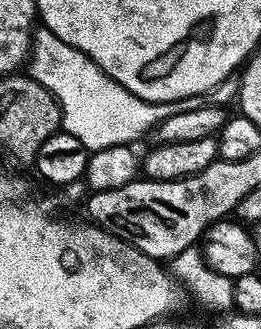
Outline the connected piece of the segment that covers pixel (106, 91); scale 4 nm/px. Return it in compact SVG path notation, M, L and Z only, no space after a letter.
M41 26L32 40L32 58L26 64L27 74L58 101L64 118L63 130L73 135L89 153L115 147L131 147L148 137L156 126L178 114L192 113L205 107L201 97L190 97L177 103L147 103L114 81L86 53L66 45L62 37Z

